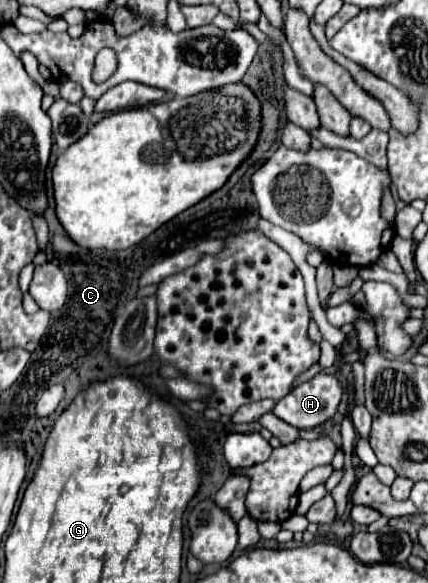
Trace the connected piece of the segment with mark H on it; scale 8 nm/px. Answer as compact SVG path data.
M316 375L280 399L272 413L298 429L312 429L336 413L340 399L340 381L334 375Z

